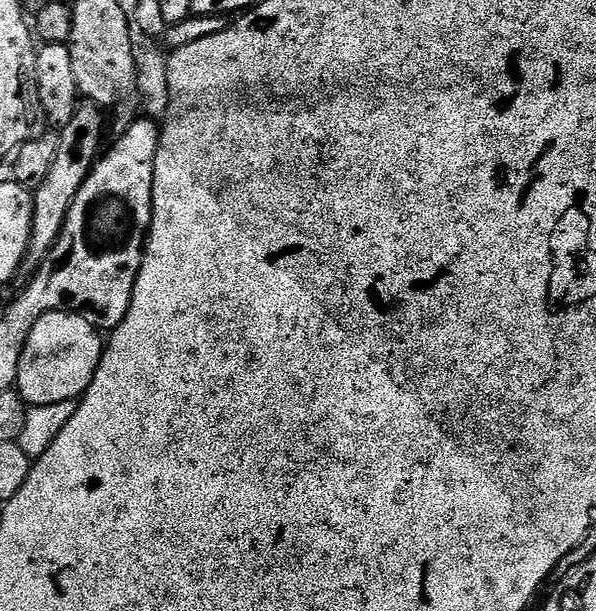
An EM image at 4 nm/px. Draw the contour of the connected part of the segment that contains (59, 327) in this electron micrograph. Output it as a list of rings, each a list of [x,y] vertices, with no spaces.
[[[77,310],[48,312],[35,322],[19,362],[16,387],[26,405],[69,404],[85,395],[103,359],[103,336],[101,340],[92,323],[88,315]]]

